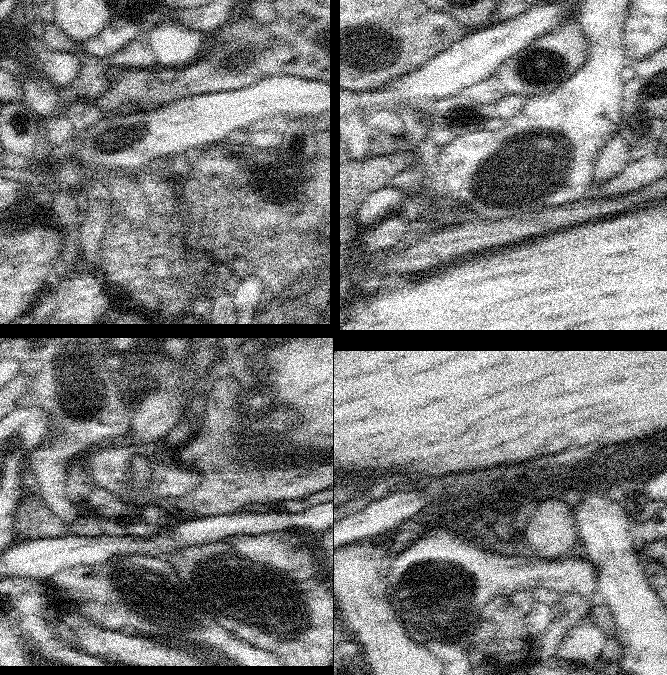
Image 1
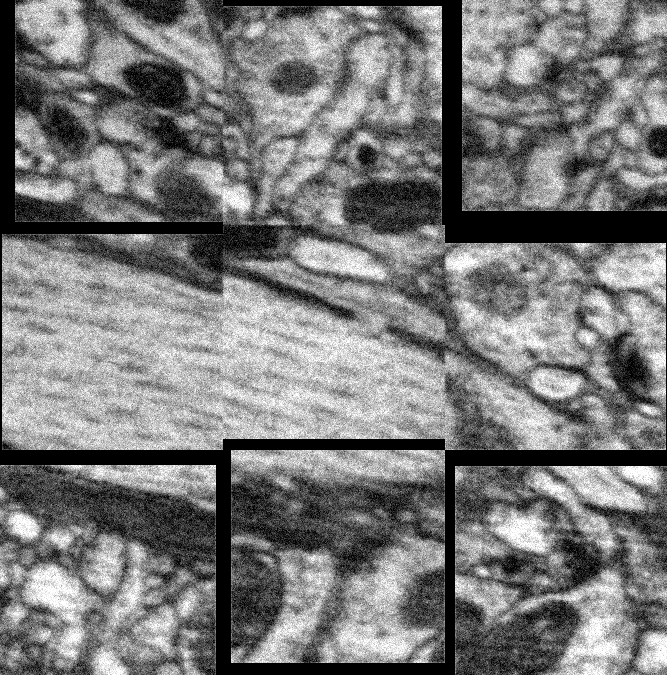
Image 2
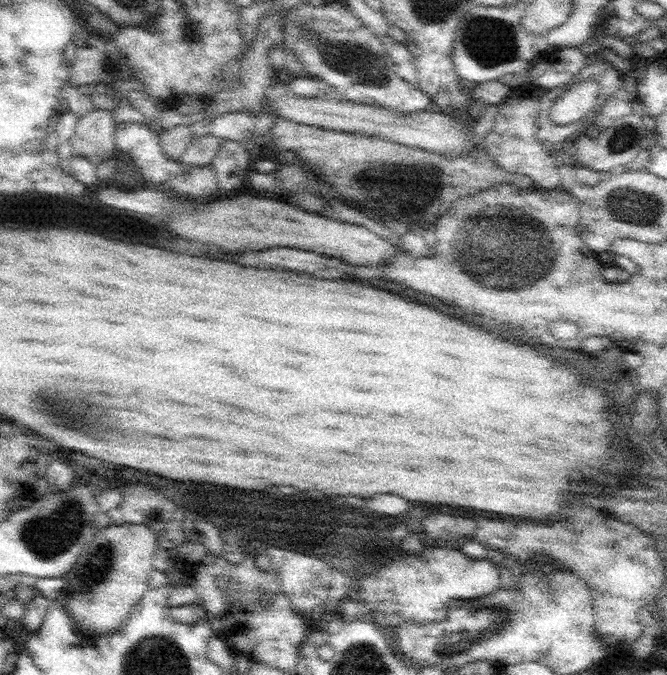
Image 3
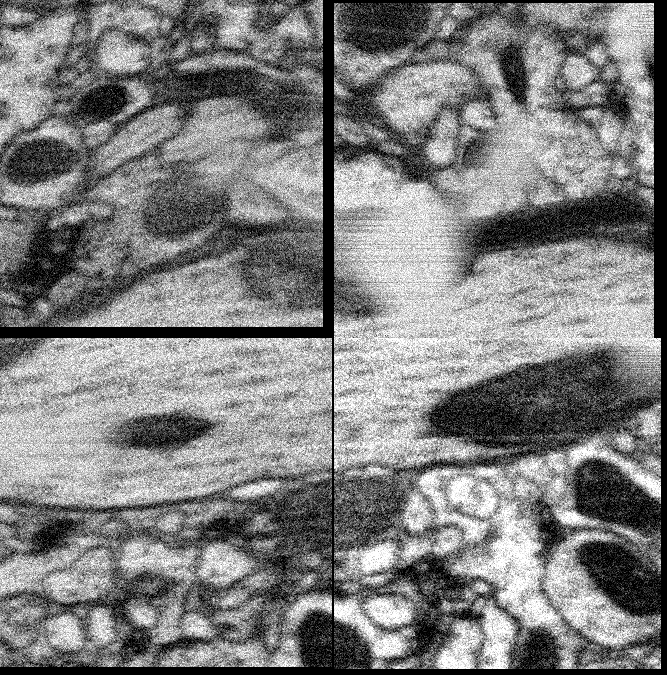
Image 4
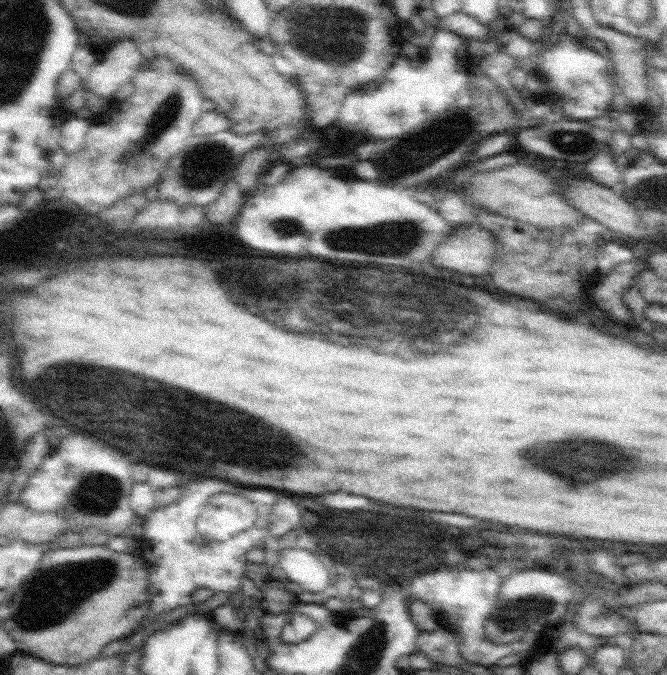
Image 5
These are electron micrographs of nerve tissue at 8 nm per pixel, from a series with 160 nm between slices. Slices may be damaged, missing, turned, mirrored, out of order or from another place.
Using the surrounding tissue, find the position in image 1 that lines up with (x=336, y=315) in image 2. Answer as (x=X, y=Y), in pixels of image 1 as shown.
(x=348, y=303)

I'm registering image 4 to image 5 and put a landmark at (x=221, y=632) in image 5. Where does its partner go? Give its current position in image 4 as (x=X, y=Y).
(x=475, y=618)

